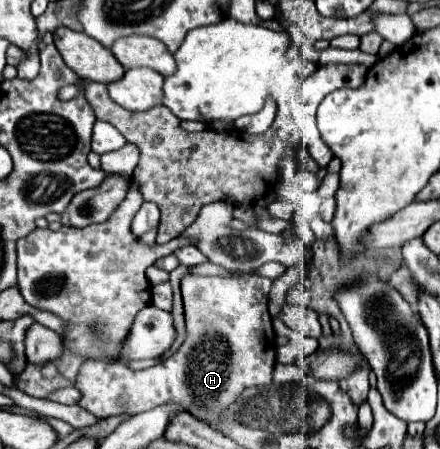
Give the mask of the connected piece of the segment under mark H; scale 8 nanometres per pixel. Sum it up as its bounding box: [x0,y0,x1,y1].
[75,273,277,431]

